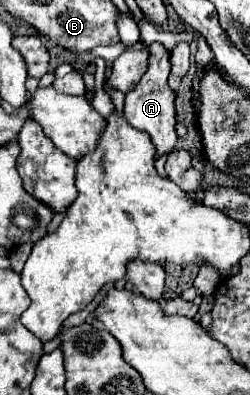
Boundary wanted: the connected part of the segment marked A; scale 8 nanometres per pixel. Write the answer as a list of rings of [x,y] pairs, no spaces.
[[[160,43],[148,45],[148,69],[138,81],[138,85],[130,93],[126,93],[124,101],[124,119],[138,131],[146,131],[150,135],[152,143],[156,145],[156,157],[170,153],[178,141],[178,135],[174,131],[176,125],[174,91],[168,87],[168,75],[170,75],[170,53]]]

